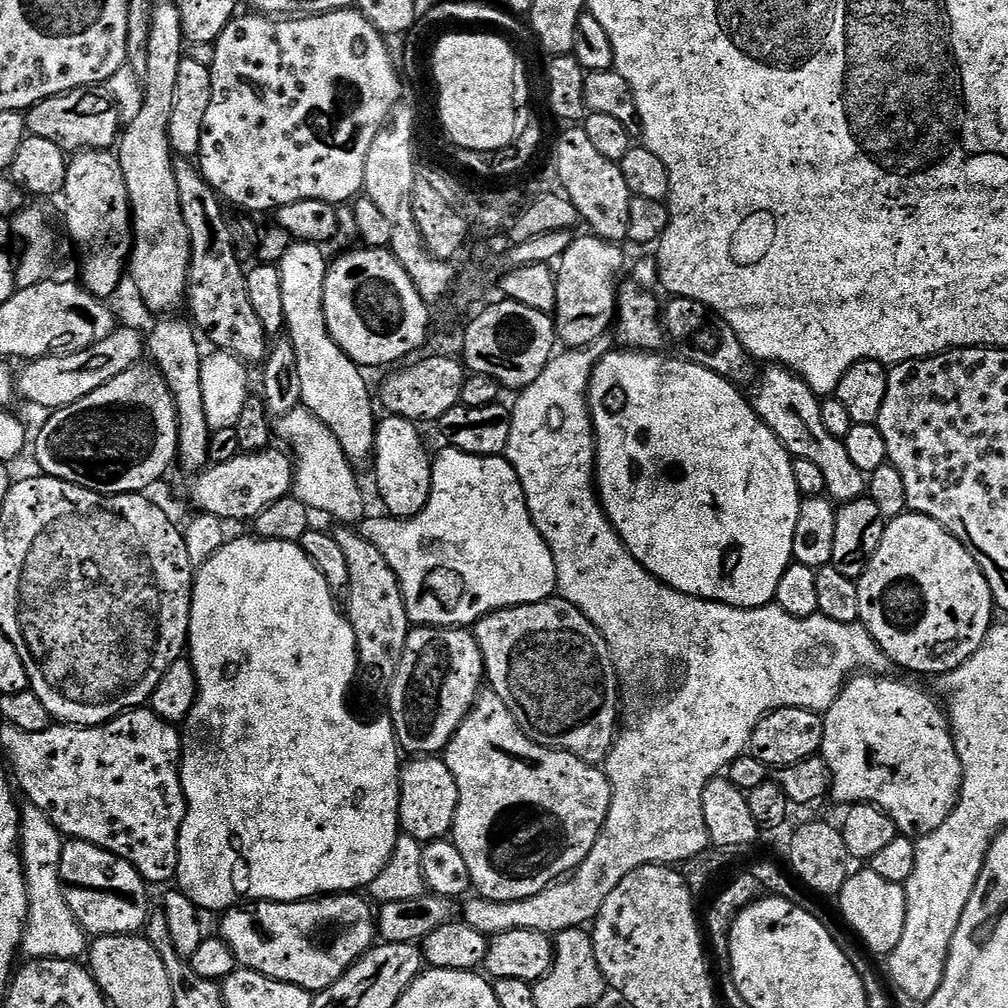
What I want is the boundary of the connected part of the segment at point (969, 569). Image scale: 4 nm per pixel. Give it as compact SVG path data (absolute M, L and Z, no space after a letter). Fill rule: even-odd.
M907 511L887 521L878 550L858 578L859 623L878 642L893 665L908 672L953 672L984 644L994 623L992 591L970 550L934 518Z

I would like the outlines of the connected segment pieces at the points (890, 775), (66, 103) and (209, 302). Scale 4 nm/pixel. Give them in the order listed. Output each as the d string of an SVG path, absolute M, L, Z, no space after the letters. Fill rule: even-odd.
M857 674L845 684L844 689L840 692L840 697L834 702L834 706L830 706L828 712L823 713L823 718L824 733L822 734L819 755L824 757L826 766L832 775L831 799L836 799L838 803L844 804L843 806L875 804L896 823L896 831L901 836L919 838L938 830L938 826L942 826L942 822L946 822L946 818L952 813L957 800L960 799L960 783L964 781L964 771L952 741L952 730L948 727L948 717L941 701L939 704L926 689L919 688L916 684L895 680L892 674Z
M93 86L70 90L66 94L58 94L54 98L46 98L38 102L26 113L29 133L38 138L46 138L46 142L54 142L66 154L75 154L90 148L111 149L122 135L122 121L120 111L114 98L108 93L107 87Z
M177 159L174 165L178 202L182 202L182 218L186 218L192 247L186 297L187 311L192 311L191 323L199 329L205 341L208 339L213 344L213 349L228 353L248 366L259 365L270 351L270 338L266 330L262 330L262 321L258 314L254 314L254 306L250 303L250 294L246 290L246 268L240 265L228 220L220 209L222 201L191 159Z

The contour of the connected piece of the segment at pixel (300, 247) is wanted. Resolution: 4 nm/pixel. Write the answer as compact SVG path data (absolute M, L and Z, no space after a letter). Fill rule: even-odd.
M302 240L293 242L290 250L286 250L286 258L280 260L278 267L282 274L282 307L286 310L284 326L286 338L294 346L294 355L298 358L298 375L302 385L301 405L332 431L334 438L338 438L338 446L342 446L349 460L359 462L367 456L369 459L374 453L378 415L374 407L373 389L371 392L364 381L365 373L360 365L342 351L338 342L334 342L326 326L324 287L330 260L324 257L324 251L321 245Z

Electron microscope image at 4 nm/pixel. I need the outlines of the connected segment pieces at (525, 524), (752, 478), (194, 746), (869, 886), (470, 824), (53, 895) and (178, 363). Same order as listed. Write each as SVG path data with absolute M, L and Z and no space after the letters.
M444 446L440 453L435 453L432 462L432 493L422 506L422 510L417 516L412 516L408 520L391 517L381 514L377 520L365 518L360 521L358 530L362 538L369 540L378 550L382 550L382 558L394 570L394 574L400 579L400 593L404 595L404 605L408 615L408 623L412 626L427 626L429 628L463 628L475 625L490 612L496 612L499 608L516 608L519 604L533 604L551 599L557 593L557 566L554 564L553 555L546 544L538 528L534 526L533 519L530 518L530 510L526 502L526 494L522 490L521 479L518 478L514 466L503 455L499 456L475 456L466 454L462 450L451 446Z
M613 350L603 356L596 364L590 378L588 387L588 409L592 412L592 431L596 434L596 490L600 498L600 505L604 507L604 513L608 515L608 521L614 526L614 530L622 538L626 550L640 563L649 574L661 580L663 584L669 584L674 590L678 590L687 596L697 596L703 600L716 600L719 604L729 604L735 608L765 608L767 604L776 599L778 581L782 574L786 574L789 564L793 563L792 551L794 550L794 526L798 526L798 510L800 509L801 495L796 490L794 482L794 470L792 469L793 457L784 449L784 443L776 437L760 420L760 415L754 411L747 395L743 396L741 389L732 384L726 378L706 370L702 366L693 364L687 358L675 360L672 356L660 356L659 351L641 352L639 350Z
M251 535L244 536L241 540L229 539L217 552L198 568L194 576L192 585L192 609L190 610L190 626L188 627L188 646L187 655L192 661L196 677L198 678L198 698L194 710L190 710L188 719L182 725L182 755L180 757L180 781L184 791L184 801L188 809L182 822L182 830L178 838L178 870L176 871L175 883L179 891L190 898L197 908L223 913L225 910L235 908L241 902L251 902L254 900L277 900L279 904L293 904L296 900L311 900L318 896L327 896L329 894L339 894L341 892L359 893L361 890L367 890L382 874L382 866L390 862L390 854L394 854L394 846L402 834L400 826L400 769L402 767L401 749L396 743L396 731L392 728L391 719L372 720L369 724L363 724L358 717L352 716L348 709L348 691L352 688L352 683L358 680L358 657L356 654L356 635L350 626L347 615L343 611L336 609L336 600L334 590L322 578L318 566L310 562L310 558L300 549L299 543L291 544L290 542L278 542L277 540L262 540L253 538Z
M864 866L861 872L853 871L842 886L838 897L839 915L843 923L854 933L855 939L864 944L880 958L886 958L902 942L902 930L906 930L906 894L903 884L886 882L872 872L871 867Z
M481 691L479 698L476 699L476 704L470 710L470 714L462 722L462 726L458 726L451 742L444 747L442 759L450 770L450 774L454 774L454 782L458 782L458 810L454 814L454 826L450 833L450 839L454 846L458 846L458 851L462 853L462 858L470 870L472 887L479 895L494 902L525 900L538 894L544 888L548 888L557 880L575 872L576 867L588 857L590 850L594 850L594 842L598 842L600 831L606 822L606 814L610 810L610 798L612 797L612 787L603 767L588 764L569 752L559 752L556 748L547 748L534 742L520 729L518 722L514 722L514 714L510 714L506 702L502 702L502 698L498 698L496 692Z
M31 806L23 809L20 818L20 855L24 857L24 877L28 887L28 927L24 929L22 952L28 960L75 960L79 961L90 947L89 937L74 918L70 906L66 906L64 885L60 882L60 863L65 837L52 825L42 810Z
M160 318L152 328L152 333L146 336L146 352L151 363L166 378L166 384L170 386L170 392L176 402L178 410L178 422L180 423L180 451L178 453L179 467L184 467L188 474L203 472L209 467L208 451L210 450L210 429L207 424L207 412L202 398L202 351L200 352L201 341L198 339L198 332L187 319L180 318Z

